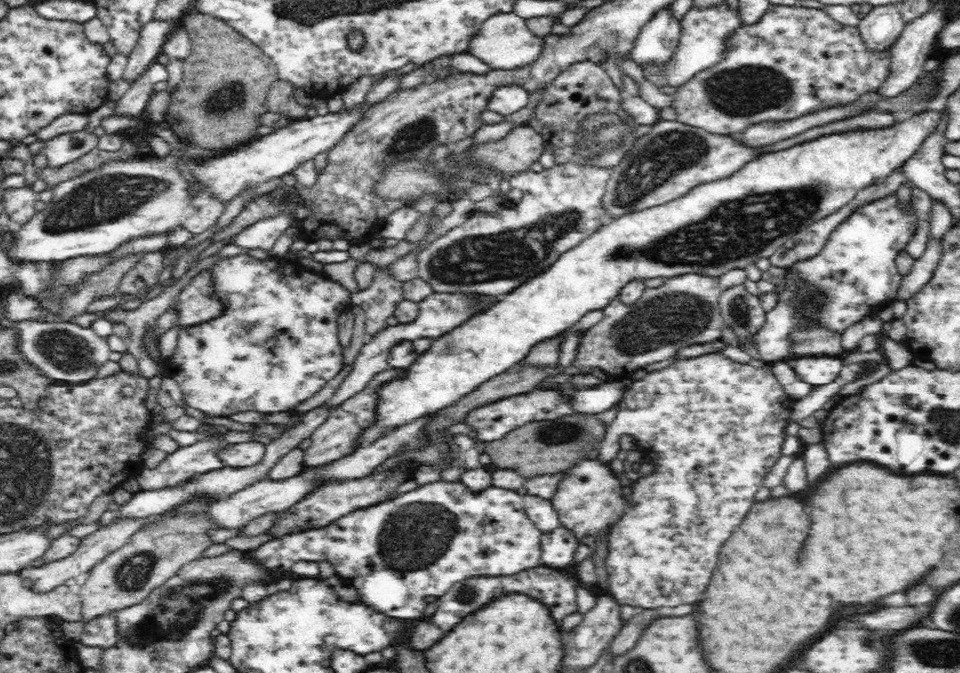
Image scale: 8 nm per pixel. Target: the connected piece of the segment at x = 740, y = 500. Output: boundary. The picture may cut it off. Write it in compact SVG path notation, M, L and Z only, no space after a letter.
M712 352L701 354L693 357L686 357L678 360L676 363L666 368L651 372L650 376L646 376L644 380L634 381L631 388L627 389L626 398L622 400L616 411L613 413L615 419L609 424L608 434L604 438L604 442L597 450L596 458L606 465L612 464L618 454L620 454L620 438L622 436L633 436L637 446L640 446L642 454L650 456L652 463L656 464L656 470L653 474L646 477L640 477L634 482L632 487L632 495L629 506L626 508L626 515L621 522L614 528L612 536L609 540L609 554L606 564L610 568L609 578L612 580L612 588L610 588L611 596L621 604L630 604L641 609L662 609L662 606L680 606L680 604L694 604L700 602L706 596L706 590L712 582L712 576L718 568L718 558L720 558L720 550L726 544L726 540L734 534L736 526L744 520L744 516L750 512L755 504L754 495L760 490L762 478L769 476L771 466L778 458L782 456L780 453L781 445L784 442L784 428L778 428L776 422L778 418L782 418L782 402L788 400L788 396L784 394L784 386L780 384L772 364L765 363L764 366L756 368L750 364L742 364L728 359L720 352Z

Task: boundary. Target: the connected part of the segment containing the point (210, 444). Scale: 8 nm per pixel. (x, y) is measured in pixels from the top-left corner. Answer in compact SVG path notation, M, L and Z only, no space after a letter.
M231 431L224 435L223 439L208 440L206 442L198 442L188 447L179 447L178 450L172 452L158 466L154 468L142 467L142 469L134 476L131 487L139 492L156 492L156 490L164 490L164 488L180 488L186 486L192 480L200 480L204 474L210 472L218 472L224 467L223 464L216 458L216 451L224 443L248 442L252 440L252 434L246 432Z

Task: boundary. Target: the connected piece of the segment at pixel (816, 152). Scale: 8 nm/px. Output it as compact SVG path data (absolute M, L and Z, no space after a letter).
M927 110L888 126L855 127L852 130L822 134L810 142L754 157L730 178L700 186L680 200L650 210L625 214L610 224L602 225L576 248L562 254L542 274L516 290L503 294L492 308L468 320L464 326L436 338L430 350L422 353L409 367L406 380L392 382L382 390L381 422L366 434L365 444L396 425L453 405L484 382L510 370L527 355L537 340L556 336L565 328L576 325L588 311L602 310L610 304L611 298L620 295L622 287L634 277L648 279L661 276L671 279L684 274L700 274L718 278L728 270L744 270L748 264L754 264L760 258L769 259L792 235L812 222L836 214L848 206L861 190L872 187L874 182L879 183L901 168L938 130L941 113Z

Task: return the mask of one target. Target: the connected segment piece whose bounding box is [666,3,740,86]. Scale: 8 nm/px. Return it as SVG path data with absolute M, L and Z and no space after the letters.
M726 3L703 10L690 9L681 22L682 39L679 54L674 66L670 68L670 74L666 74L670 86L684 85L694 74L718 62L722 58L722 39L738 25L740 25L740 18L737 11L730 10Z

